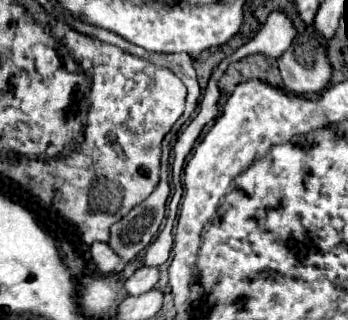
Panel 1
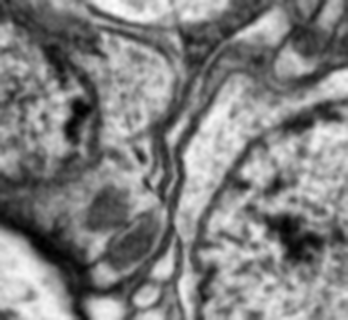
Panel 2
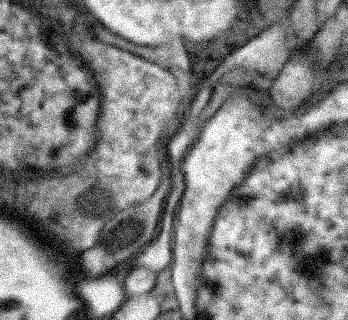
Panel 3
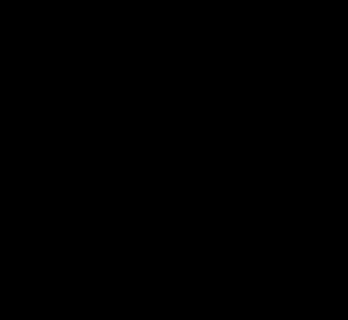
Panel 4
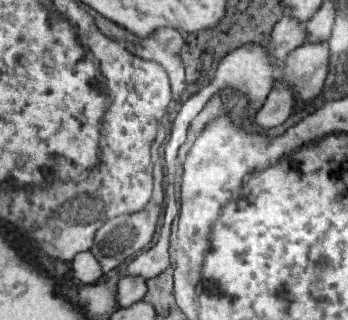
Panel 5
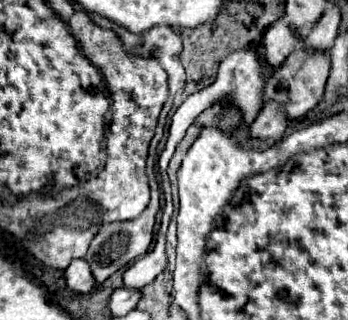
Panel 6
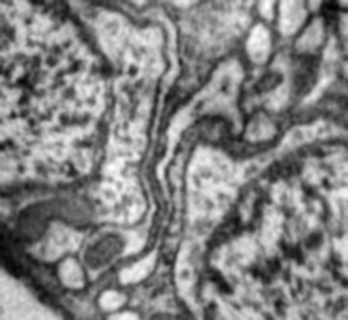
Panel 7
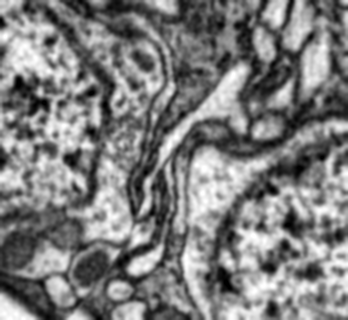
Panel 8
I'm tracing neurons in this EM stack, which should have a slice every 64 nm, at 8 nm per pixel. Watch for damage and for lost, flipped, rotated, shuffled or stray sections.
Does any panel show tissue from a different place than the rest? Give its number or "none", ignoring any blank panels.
none

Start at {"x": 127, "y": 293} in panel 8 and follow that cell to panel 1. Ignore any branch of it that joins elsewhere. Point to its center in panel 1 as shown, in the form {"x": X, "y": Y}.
{"x": 146, "y": 278}

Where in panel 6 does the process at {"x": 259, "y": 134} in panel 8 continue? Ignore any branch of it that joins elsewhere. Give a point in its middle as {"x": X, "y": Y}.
{"x": 271, "y": 124}

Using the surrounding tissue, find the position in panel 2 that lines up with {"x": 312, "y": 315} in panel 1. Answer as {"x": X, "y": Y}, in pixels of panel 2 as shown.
{"x": 306, "y": 308}

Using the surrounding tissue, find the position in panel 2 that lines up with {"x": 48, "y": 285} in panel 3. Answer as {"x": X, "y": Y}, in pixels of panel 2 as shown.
{"x": 46, "y": 299}

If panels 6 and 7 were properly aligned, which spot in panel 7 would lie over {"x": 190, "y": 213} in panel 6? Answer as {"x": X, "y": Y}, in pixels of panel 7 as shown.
{"x": 200, "y": 210}

